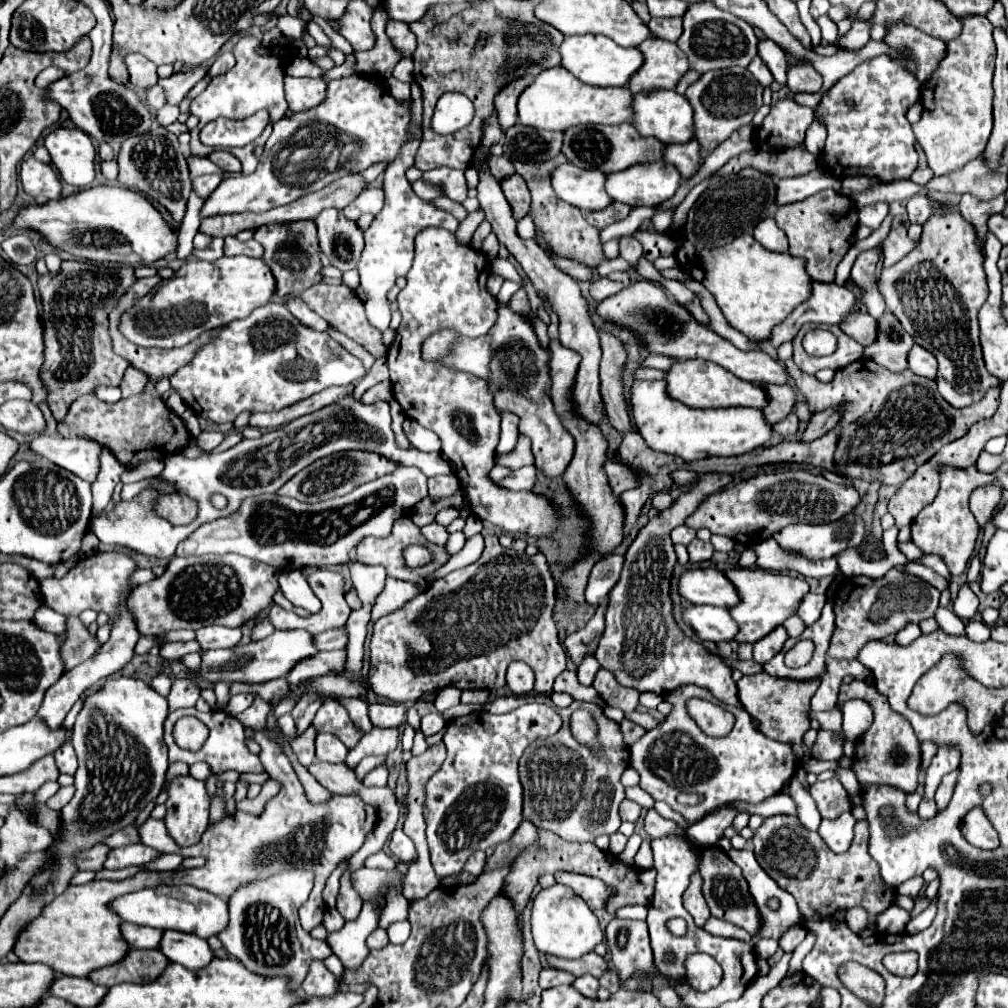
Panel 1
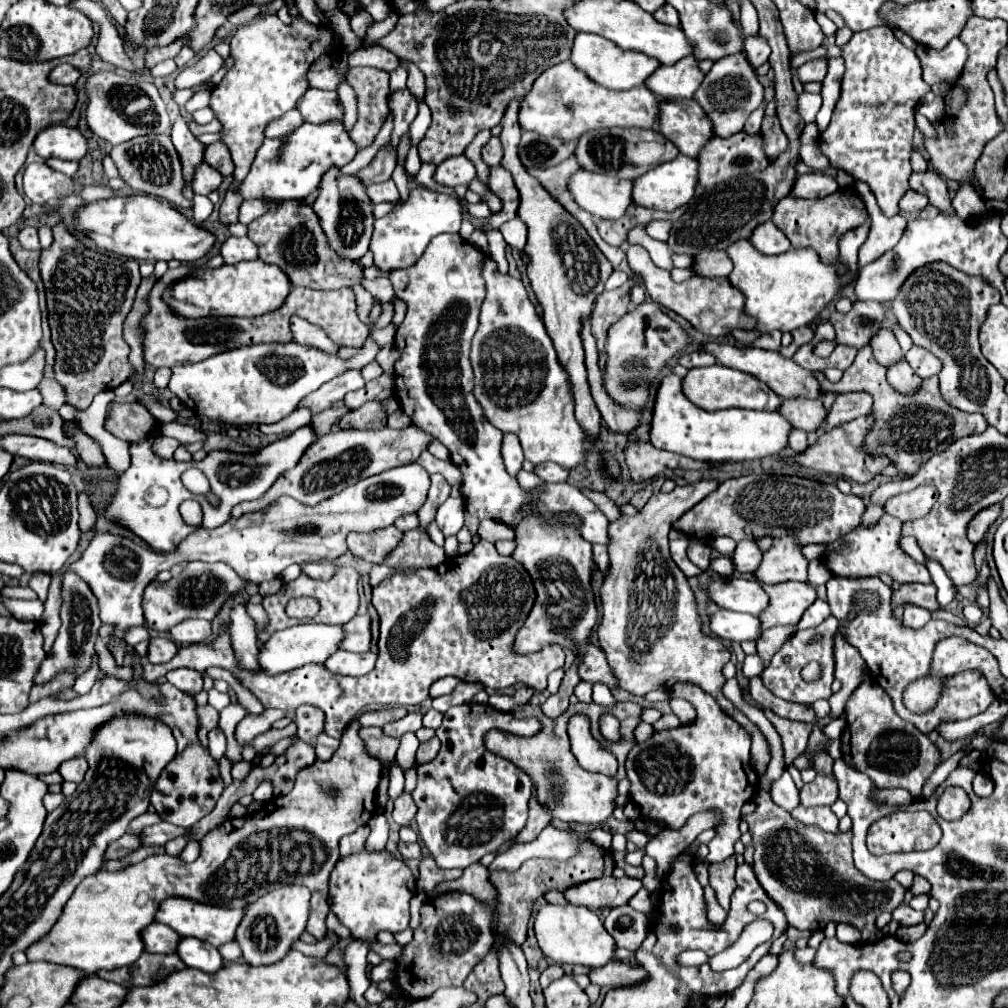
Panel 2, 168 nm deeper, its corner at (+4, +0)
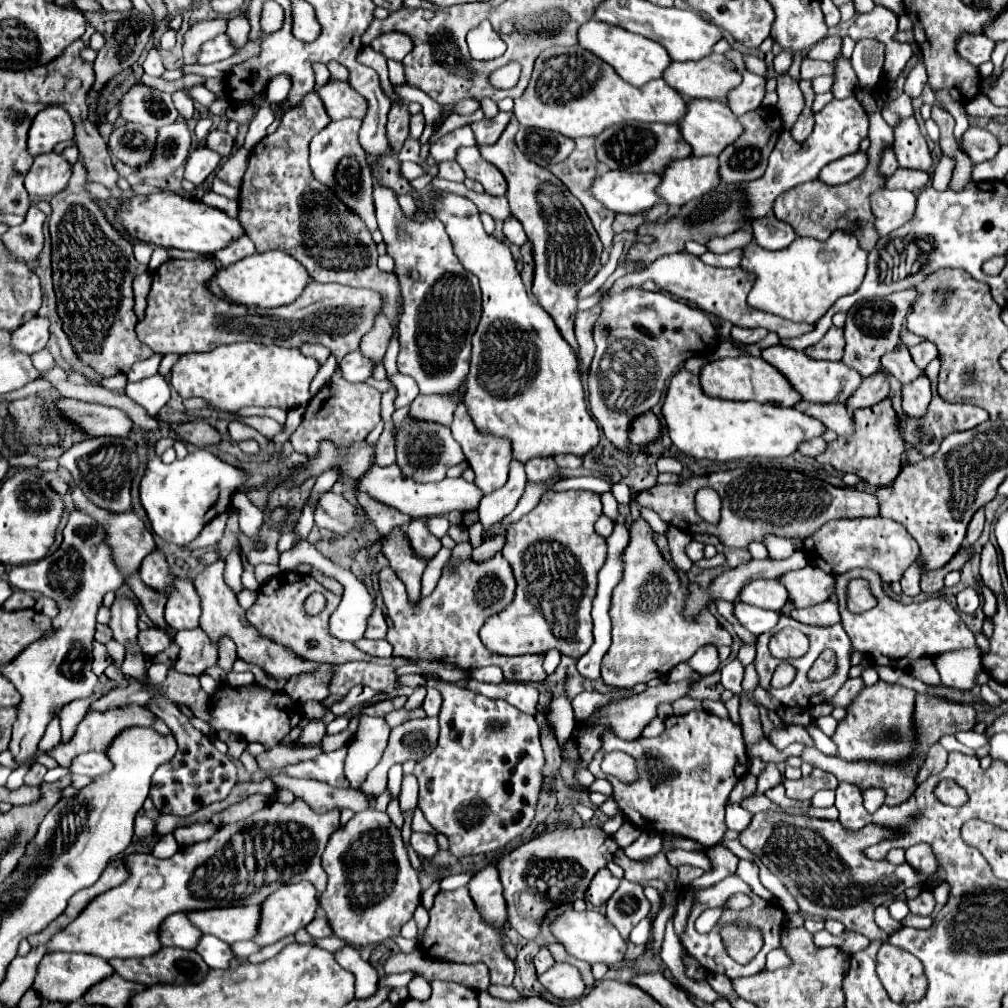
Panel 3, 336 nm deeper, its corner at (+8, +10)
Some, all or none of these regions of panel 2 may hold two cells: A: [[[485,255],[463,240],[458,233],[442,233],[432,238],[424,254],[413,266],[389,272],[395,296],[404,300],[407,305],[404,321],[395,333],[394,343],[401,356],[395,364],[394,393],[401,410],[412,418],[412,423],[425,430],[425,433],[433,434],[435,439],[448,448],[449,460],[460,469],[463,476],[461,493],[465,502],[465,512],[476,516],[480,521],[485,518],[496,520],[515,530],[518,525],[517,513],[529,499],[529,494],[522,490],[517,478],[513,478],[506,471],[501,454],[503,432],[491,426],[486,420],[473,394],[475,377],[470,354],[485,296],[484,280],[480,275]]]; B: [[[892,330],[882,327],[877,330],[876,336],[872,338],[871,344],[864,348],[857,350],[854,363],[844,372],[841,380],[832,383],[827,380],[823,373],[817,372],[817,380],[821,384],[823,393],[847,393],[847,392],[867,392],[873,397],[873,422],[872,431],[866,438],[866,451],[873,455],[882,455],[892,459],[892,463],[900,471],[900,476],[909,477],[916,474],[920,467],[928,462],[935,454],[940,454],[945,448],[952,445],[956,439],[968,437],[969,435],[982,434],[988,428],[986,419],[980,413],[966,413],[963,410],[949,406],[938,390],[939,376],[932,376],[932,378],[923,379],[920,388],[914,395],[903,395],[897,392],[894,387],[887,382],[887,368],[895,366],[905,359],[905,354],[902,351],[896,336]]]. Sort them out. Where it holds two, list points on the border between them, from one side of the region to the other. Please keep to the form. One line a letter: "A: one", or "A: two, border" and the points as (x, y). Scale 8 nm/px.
A: one
B: two, border (870, 346), (873, 357), (886, 369)

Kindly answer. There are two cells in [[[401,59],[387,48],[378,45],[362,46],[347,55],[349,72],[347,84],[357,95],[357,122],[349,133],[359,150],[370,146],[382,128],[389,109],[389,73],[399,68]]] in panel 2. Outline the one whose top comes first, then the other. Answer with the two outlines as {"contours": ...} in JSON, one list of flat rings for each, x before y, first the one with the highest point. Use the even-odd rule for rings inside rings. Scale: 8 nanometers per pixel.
{"contours":[[[378,45,362,46,347,55,349,67,372,67,385,72,399,68,401,59,387,48]],[[349,67,347,84,357,95,357,122,349,133,359,150,370,146,389,109,389,73,372,67]]]}

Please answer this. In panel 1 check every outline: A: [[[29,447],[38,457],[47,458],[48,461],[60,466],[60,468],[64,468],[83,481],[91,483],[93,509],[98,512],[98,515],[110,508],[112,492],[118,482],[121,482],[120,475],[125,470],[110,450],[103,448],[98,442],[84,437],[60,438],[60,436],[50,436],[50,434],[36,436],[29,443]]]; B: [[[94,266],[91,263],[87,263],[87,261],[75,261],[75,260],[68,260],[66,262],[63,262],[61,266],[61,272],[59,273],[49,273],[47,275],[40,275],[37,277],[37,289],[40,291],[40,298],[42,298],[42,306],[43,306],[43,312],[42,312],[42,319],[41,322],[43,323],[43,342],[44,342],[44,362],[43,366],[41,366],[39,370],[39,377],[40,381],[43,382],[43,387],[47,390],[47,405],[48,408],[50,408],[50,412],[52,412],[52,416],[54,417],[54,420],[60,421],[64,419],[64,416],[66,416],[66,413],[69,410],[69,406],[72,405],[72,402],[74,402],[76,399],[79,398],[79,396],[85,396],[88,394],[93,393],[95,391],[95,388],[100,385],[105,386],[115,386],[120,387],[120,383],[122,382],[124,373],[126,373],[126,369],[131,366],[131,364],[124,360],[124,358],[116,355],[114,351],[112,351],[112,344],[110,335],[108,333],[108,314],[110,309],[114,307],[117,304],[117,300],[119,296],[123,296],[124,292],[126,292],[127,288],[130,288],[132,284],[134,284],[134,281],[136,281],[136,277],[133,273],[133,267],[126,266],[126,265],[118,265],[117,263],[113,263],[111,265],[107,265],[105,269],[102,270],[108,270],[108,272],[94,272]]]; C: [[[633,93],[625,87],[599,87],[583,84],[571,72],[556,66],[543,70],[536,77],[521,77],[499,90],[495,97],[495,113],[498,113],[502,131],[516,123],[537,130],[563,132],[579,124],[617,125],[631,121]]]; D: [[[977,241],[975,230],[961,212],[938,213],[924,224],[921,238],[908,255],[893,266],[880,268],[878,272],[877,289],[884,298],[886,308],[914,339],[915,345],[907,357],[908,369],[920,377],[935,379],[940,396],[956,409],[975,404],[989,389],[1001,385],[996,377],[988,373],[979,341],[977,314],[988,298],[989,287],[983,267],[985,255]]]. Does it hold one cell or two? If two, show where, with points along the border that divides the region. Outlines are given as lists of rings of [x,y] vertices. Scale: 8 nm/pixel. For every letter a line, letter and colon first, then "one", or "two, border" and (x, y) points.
A: two, border (103, 448), (99, 458), (98, 473), (92, 483)
B: one
C: two, border (534, 77), (517, 97), (516, 119), (518, 121)
D: two, border (915, 344), (918, 343), (935, 357), (937, 363), (935, 378)

